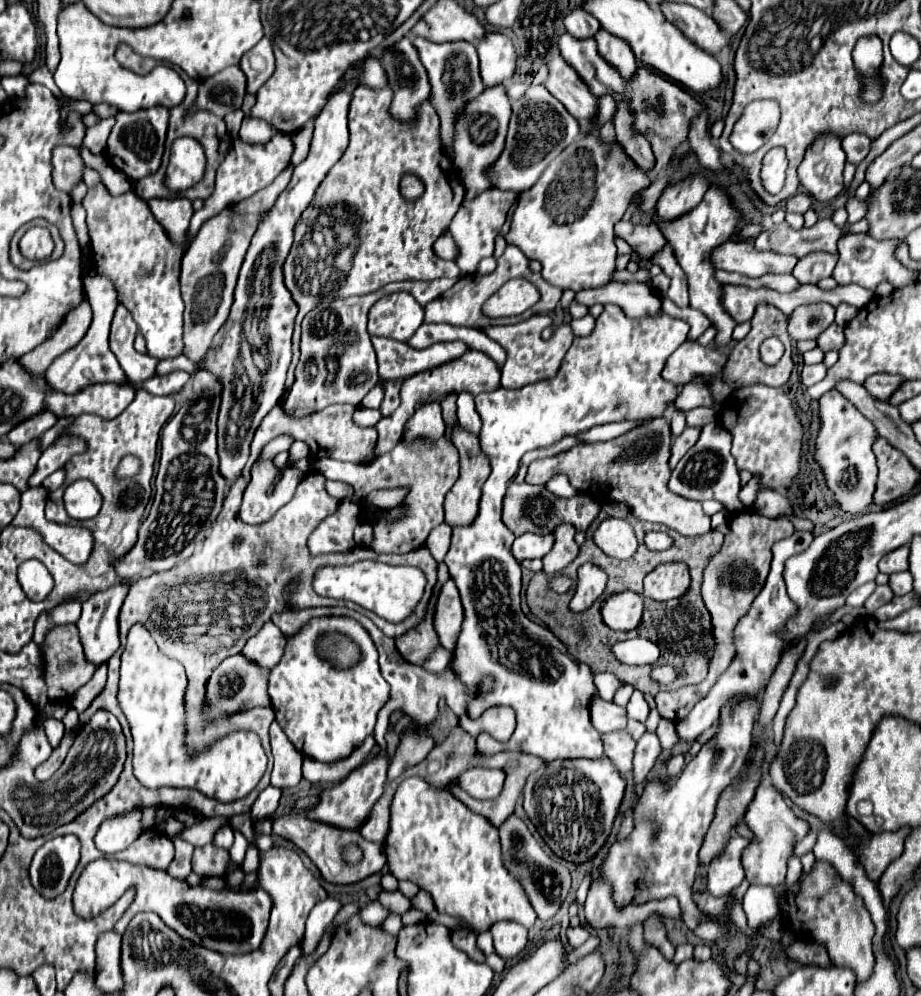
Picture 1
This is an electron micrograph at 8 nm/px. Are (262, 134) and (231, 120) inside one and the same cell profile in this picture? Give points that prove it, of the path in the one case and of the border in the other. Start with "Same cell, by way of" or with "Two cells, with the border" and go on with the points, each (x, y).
Two cells, with the border (239, 137), (241, 123), (244, 119), (244, 113), (240, 109)

